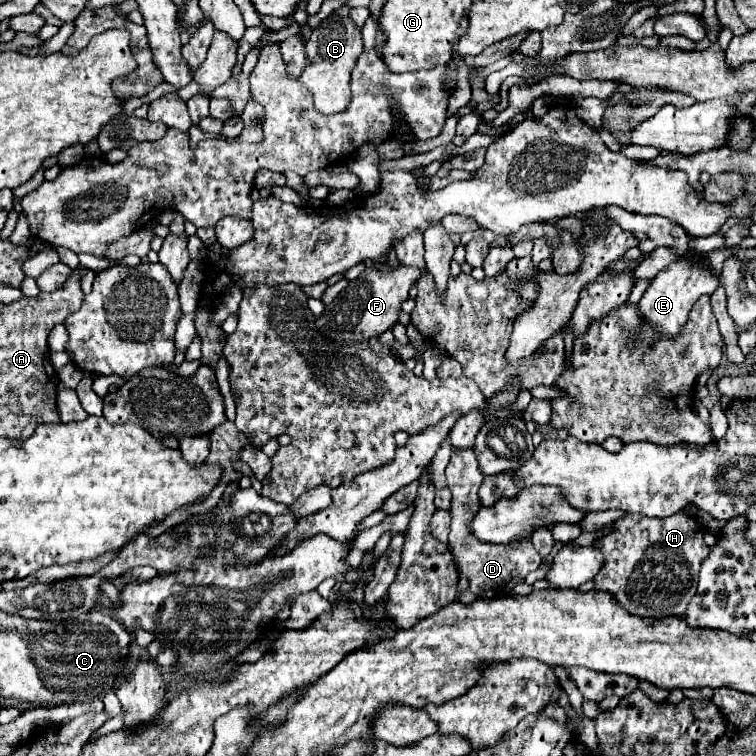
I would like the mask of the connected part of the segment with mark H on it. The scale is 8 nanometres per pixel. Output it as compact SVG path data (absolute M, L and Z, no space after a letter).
M683 511L663 519L625 513L613 523L611 533L593 543L605 557L601 571L593 579L595 589L613 593L629 613L641 617L683 615L695 597L701 561L711 551L703 539L703 531L697 517L685 515Z

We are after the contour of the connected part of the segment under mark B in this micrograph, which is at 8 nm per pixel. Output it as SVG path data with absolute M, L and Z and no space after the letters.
M331 13L311 31L305 51L307 51L307 65L299 79L303 81L303 85L307 85L307 89L311 89L315 99L315 109L327 115L347 109L351 101L349 77L359 55L363 53L361 29L351 21L351 17L341 17Z

